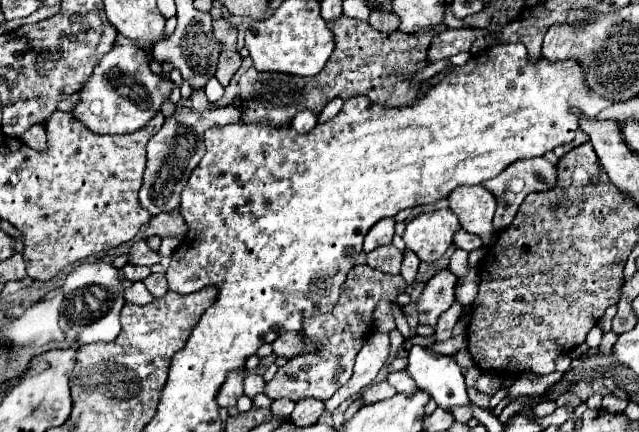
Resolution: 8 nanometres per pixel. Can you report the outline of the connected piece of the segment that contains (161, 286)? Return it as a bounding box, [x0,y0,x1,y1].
[143,274,169,296]

